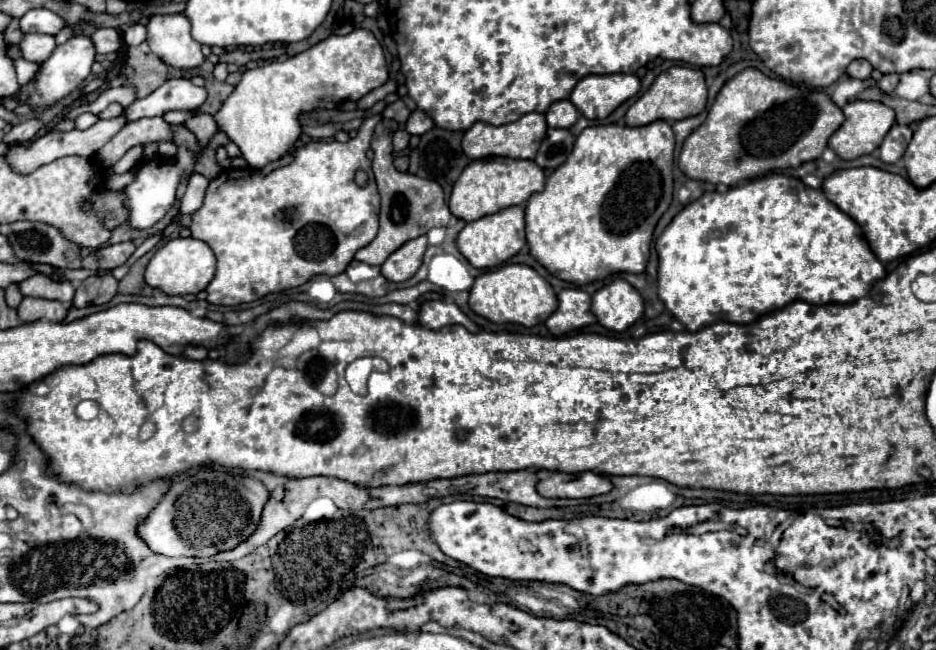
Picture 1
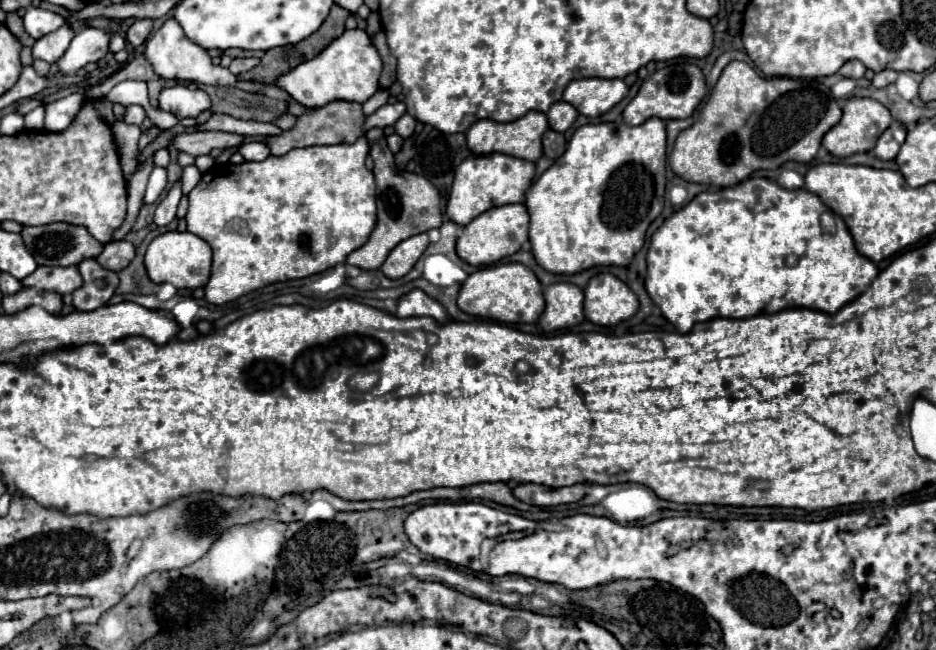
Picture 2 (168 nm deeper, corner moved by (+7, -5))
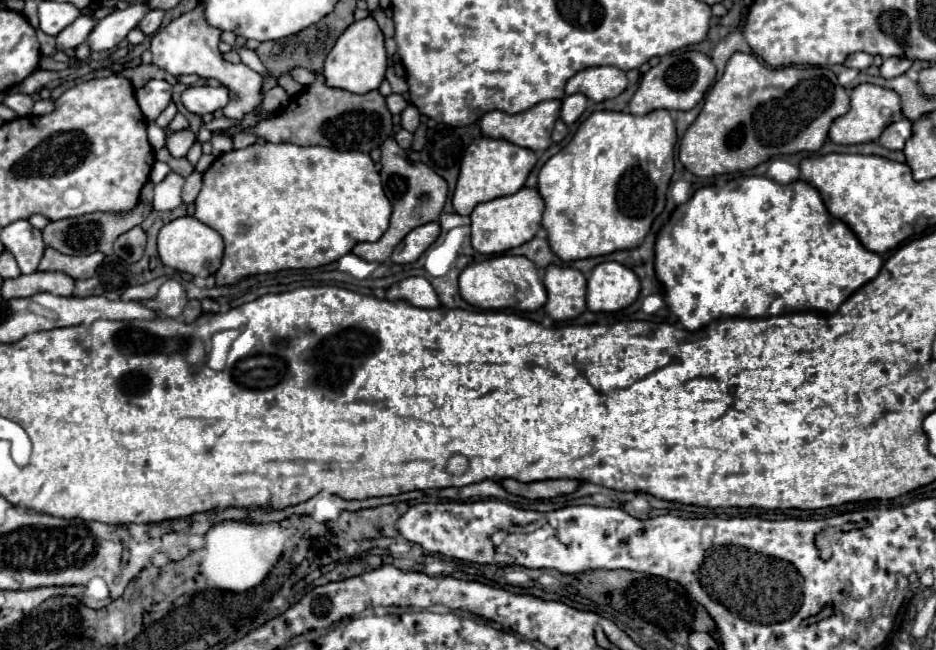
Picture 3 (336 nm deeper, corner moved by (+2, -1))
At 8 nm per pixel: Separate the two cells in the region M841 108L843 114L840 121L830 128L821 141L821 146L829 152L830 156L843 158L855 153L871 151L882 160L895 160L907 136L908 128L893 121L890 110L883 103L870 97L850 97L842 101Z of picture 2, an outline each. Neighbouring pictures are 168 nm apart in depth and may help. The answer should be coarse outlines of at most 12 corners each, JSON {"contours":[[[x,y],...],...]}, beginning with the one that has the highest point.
{"contours":[[[877,99],[842,101],[822,138],[836,158],[871,151],[893,122]],[[893,121],[871,152],[895,160],[908,128]]]}

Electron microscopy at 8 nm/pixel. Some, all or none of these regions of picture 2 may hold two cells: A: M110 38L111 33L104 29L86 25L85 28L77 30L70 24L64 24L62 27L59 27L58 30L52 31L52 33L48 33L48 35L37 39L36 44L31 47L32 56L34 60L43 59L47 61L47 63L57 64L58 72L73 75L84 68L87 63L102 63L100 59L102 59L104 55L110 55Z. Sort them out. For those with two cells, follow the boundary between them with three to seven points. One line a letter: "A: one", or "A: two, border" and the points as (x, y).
A: two, border (77, 30), (67, 49), (56, 63)

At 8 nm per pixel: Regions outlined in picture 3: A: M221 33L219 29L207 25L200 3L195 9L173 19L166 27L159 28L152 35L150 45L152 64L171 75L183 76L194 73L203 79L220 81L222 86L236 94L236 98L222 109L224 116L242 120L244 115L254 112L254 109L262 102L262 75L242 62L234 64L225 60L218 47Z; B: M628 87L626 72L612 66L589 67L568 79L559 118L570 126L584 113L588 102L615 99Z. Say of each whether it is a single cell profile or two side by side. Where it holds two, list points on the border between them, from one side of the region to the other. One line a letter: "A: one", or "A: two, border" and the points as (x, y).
A: one
B: two, border (564, 96), (580, 93), (588, 101)

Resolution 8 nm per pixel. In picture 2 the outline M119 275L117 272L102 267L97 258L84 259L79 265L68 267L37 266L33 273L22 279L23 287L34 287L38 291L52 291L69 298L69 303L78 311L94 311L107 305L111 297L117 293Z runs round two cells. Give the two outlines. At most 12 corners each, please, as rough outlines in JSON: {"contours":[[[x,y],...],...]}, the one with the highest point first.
{"contours":[[[97,258],[77,266],[83,285],[69,303],[78,311],[107,305],[117,293],[117,272]],[[76,265],[37,266],[23,287],[69,298],[83,285]]]}

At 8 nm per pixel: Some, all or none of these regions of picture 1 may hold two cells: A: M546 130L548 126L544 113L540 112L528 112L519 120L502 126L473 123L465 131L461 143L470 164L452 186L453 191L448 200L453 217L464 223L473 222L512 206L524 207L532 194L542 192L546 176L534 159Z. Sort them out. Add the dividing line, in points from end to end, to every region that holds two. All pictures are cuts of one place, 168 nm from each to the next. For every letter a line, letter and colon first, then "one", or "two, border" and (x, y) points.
A: two, border (533, 160), (490, 156), (470, 161)

